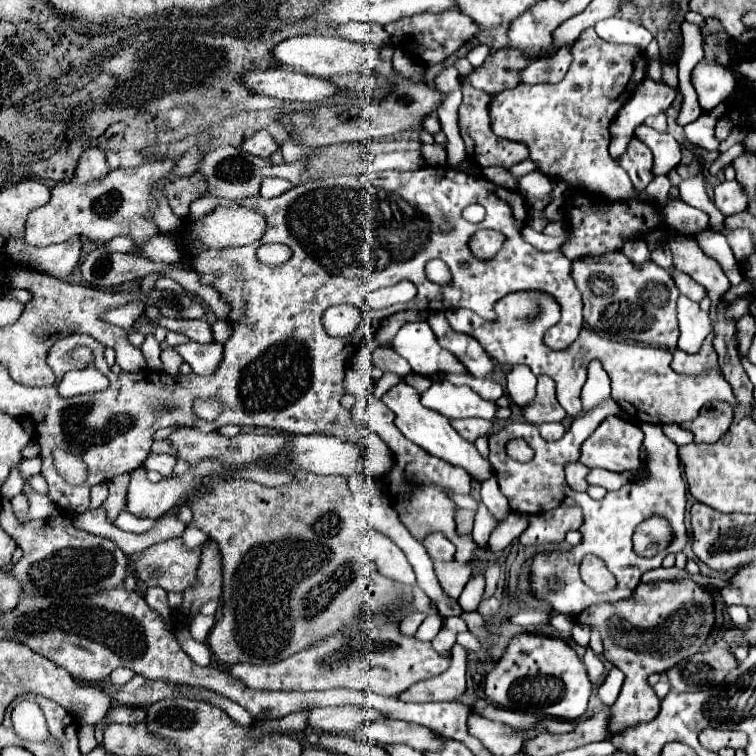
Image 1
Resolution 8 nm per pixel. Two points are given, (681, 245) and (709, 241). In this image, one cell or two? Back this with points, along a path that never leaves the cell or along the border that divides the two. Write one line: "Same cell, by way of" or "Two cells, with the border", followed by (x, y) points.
Two cells, with the border (694, 237), (701, 250), (707, 256), (713, 257), (720, 263), (723, 272), (726, 272), (732, 285)

